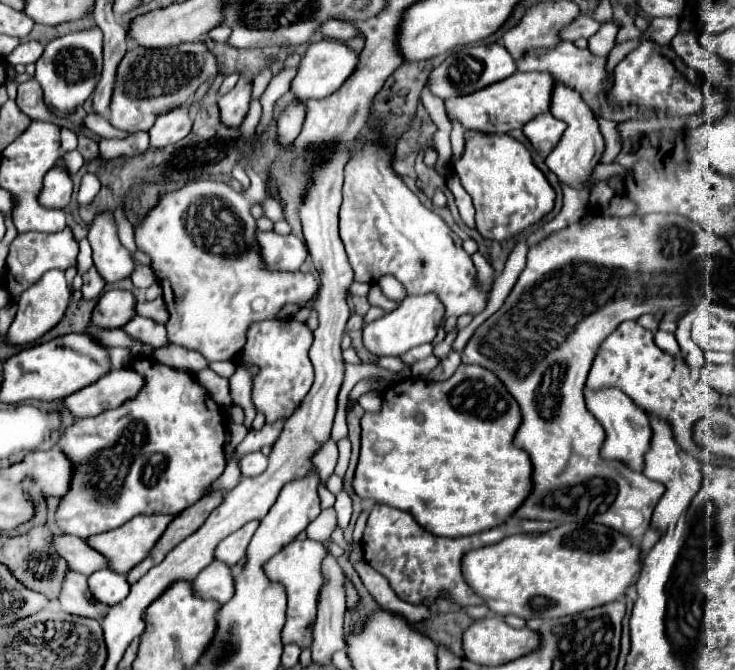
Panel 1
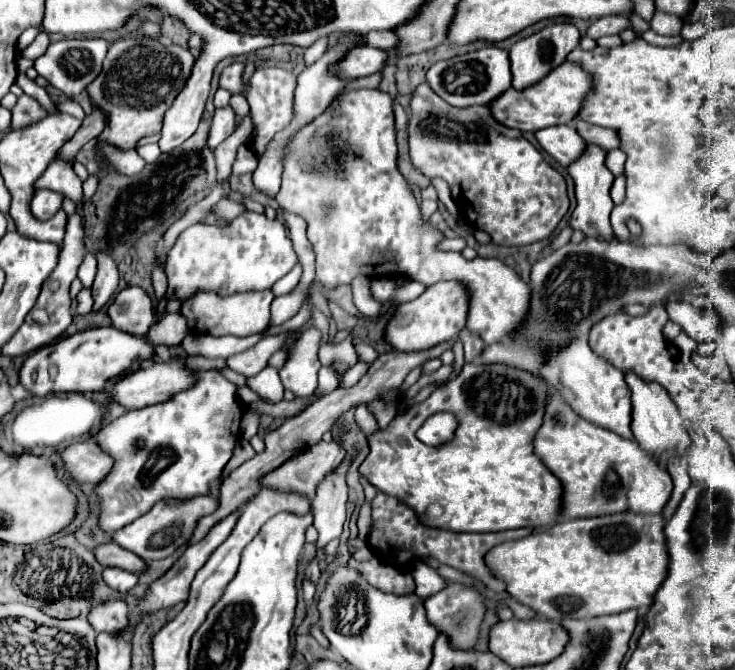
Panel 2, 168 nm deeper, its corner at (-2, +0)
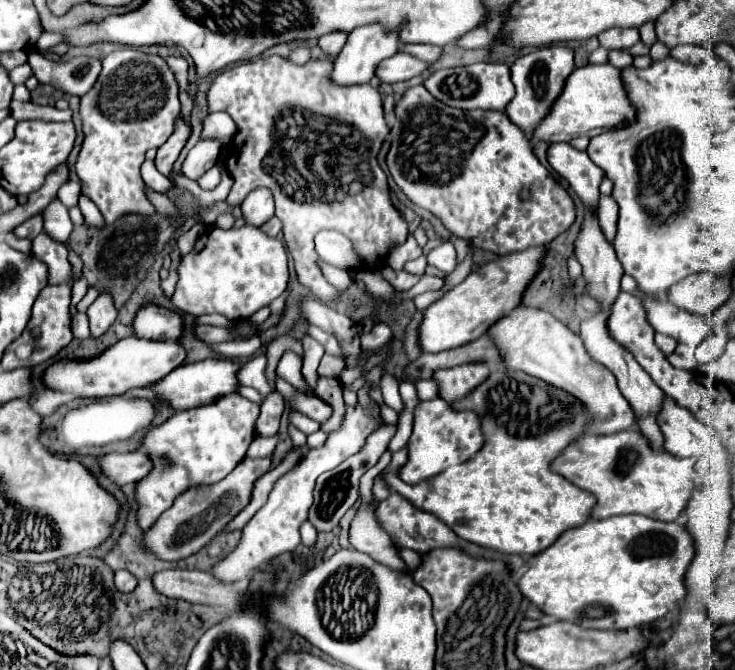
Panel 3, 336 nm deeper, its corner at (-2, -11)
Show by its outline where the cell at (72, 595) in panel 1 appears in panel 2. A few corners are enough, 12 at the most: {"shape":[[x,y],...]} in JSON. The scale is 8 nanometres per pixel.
{"shape":[[121,600],[93,608],[89,624],[97,632],[119,634],[129,626]]}

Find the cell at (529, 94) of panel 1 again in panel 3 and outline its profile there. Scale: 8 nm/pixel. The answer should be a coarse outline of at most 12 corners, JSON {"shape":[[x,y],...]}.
{"shape":[[619,69],[565,81],[533,139],[595,137],[635,119]]}

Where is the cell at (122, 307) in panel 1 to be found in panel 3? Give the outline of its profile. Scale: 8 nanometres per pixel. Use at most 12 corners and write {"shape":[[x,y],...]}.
{"shape":[[143,305],[133,317],[139,339],[167,341],[181,335],[175,311]]}

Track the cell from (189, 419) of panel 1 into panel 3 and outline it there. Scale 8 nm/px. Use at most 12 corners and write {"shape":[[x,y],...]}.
{"shape":[[233,393],[177,411],[141,441],[149,529],[177,495],[245,459],[259,405]]}

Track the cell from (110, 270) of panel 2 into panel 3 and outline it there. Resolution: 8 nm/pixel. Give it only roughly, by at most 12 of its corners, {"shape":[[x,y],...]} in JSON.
{"shape":[[99,293],[87,309],[91,335],[103,335],[117,317],[113,297]]}

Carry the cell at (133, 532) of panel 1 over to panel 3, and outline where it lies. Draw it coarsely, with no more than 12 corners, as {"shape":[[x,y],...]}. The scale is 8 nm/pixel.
{"shape":[[271,457],[187,489],[143,549],[163,561],[197,553],[249,503]]}

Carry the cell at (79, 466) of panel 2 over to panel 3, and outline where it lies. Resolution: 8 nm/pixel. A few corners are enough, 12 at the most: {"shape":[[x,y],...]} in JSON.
{"shape":[[145,451],[109,453],[99,467],[115,485],[137,483],[149,473]]}

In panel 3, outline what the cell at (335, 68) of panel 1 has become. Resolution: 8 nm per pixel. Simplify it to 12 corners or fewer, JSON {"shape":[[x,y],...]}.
{"shape":[[397,53],[377,65],[383,83],[421,75],[429,63]]}

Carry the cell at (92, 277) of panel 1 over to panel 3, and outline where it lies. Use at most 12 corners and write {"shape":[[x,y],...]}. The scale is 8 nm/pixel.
{"shape":[[77,313],[71,321],[77,339],[89,337],[85,313]]}

